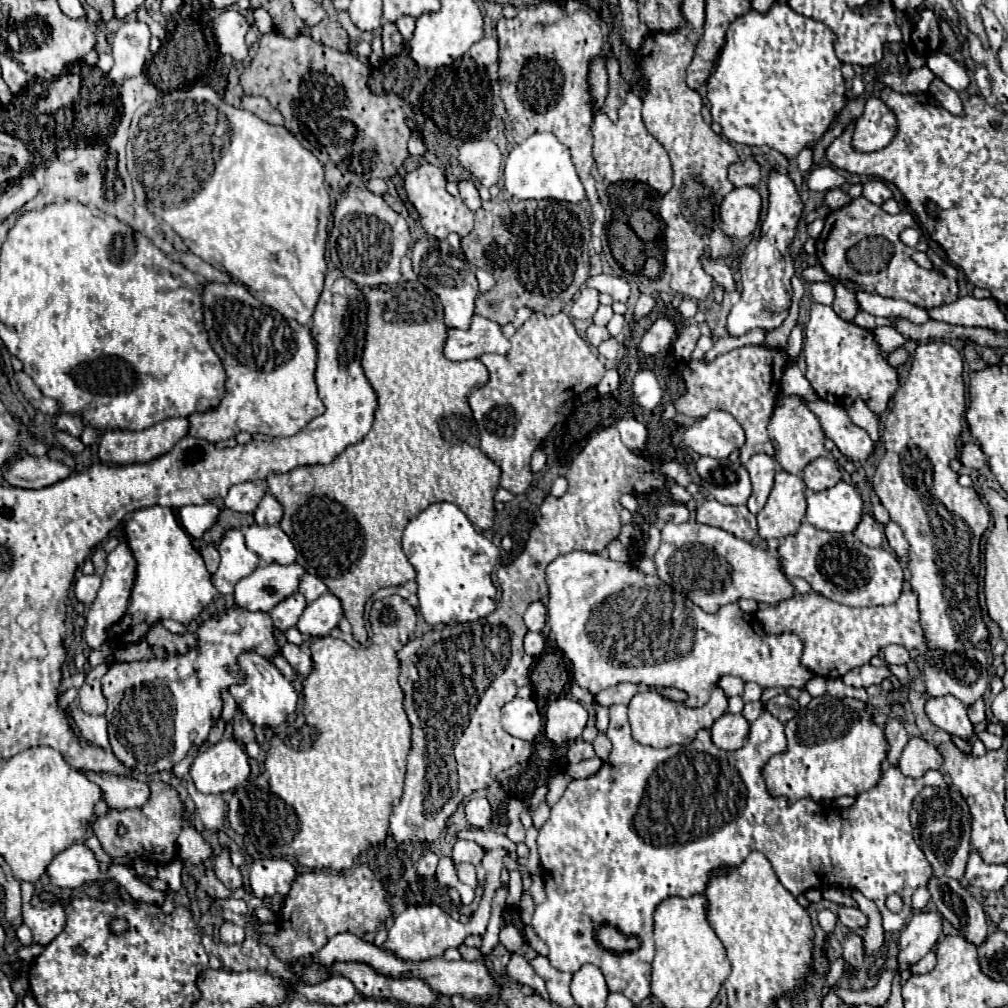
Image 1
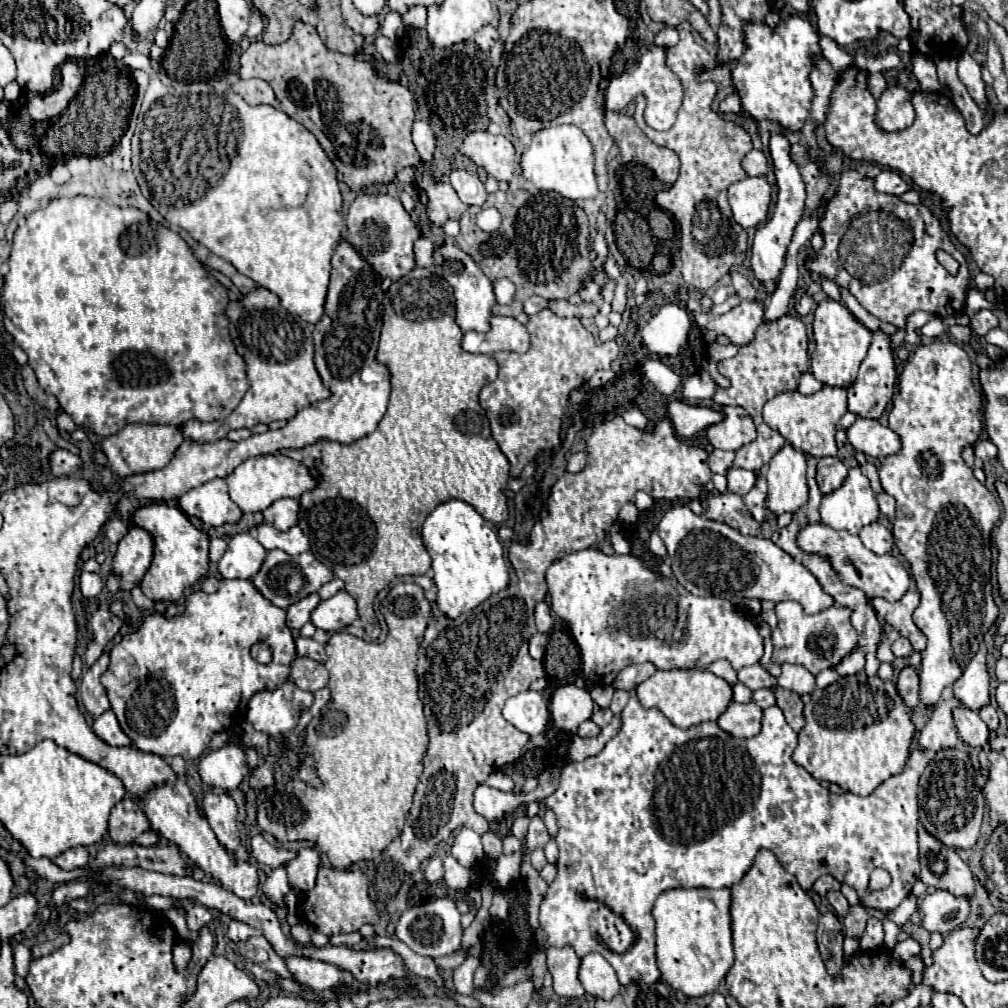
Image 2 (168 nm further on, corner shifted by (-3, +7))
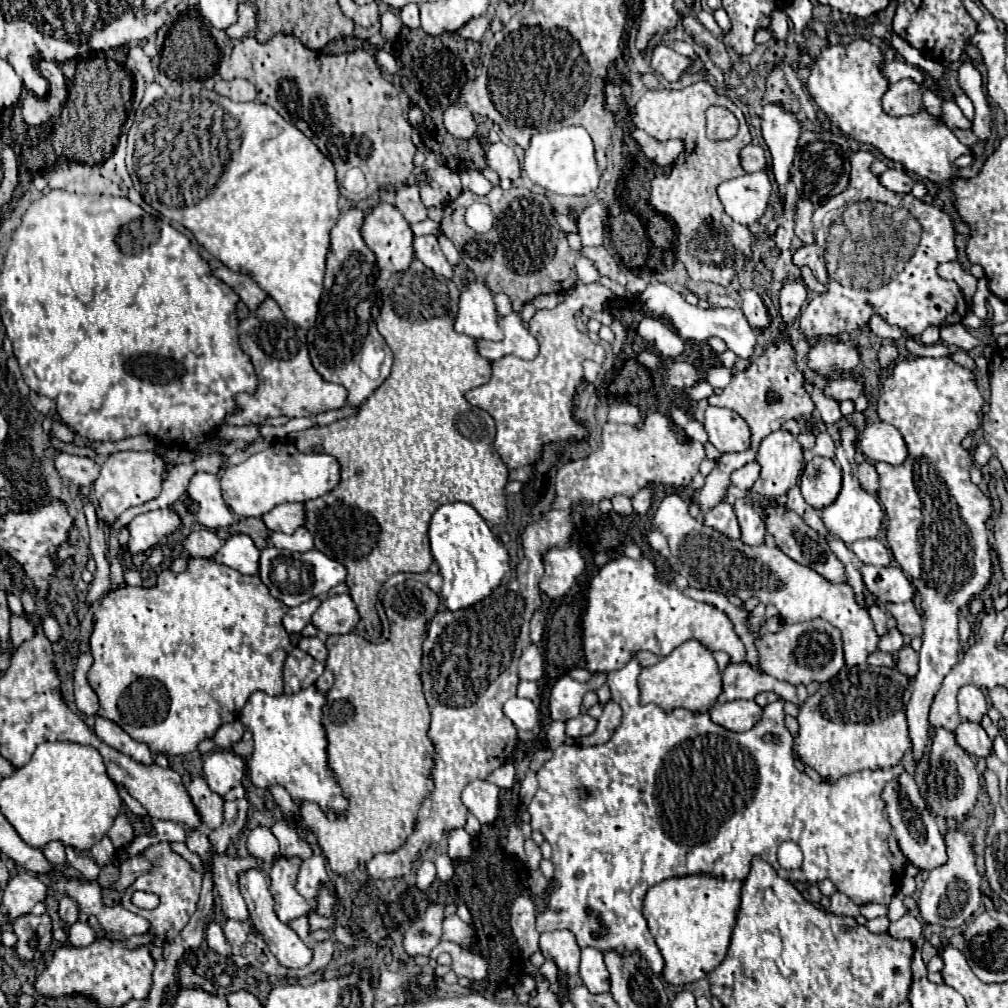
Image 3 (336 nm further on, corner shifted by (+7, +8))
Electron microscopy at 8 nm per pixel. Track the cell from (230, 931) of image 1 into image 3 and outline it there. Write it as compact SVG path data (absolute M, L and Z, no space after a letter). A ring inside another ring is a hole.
M228 919L226 925L224 925L224 935L226 935L226 941L228 941L234 949L238 949L238 947L246 941L246 937L248 937L248 927L246 927L244 923L240 923L240 921Z

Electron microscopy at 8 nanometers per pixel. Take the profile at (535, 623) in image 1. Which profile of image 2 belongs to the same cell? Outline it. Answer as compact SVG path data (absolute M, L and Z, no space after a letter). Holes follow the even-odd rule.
M540 602L536 606L536 626L538 626L538 632L542 634L548 634L552 628L552 616L550 616L550 608L546 602Z

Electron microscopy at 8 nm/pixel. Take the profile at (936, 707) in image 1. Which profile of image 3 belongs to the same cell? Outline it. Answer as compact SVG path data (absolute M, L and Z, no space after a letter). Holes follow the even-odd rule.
M962 721L956 731L956 743L968 751L968 753L974 753L978 757L986 757L990 753L990 747L992 747L992 739L986 735L986 731L982 729L980 723L972 723L972 721Z

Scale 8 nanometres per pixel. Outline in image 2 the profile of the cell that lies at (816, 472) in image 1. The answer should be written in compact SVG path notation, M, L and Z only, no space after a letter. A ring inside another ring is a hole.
M826 456L818 460L818 472L816 472L816 482L822 494L830 494L838 490L848 476L848 468L834 456Z

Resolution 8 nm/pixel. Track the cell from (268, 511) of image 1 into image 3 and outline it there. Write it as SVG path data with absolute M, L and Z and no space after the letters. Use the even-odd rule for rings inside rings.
M282 503L270 509L262 517L264 525L270 531L282 531L282 533L294 533L300 525L304 525L304 505L302 503Z

